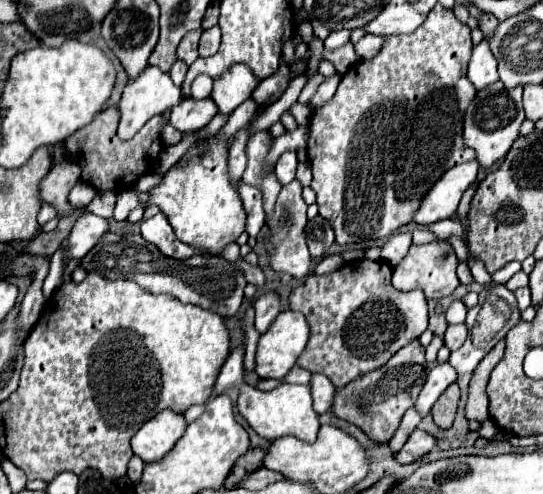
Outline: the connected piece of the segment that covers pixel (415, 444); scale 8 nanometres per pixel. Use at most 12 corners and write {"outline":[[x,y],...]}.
{"outline":[[414,430],[394,458],[410,464],[436,446],[432,434]]}

